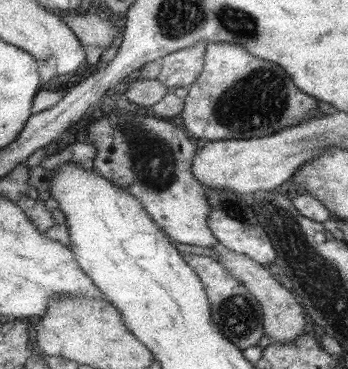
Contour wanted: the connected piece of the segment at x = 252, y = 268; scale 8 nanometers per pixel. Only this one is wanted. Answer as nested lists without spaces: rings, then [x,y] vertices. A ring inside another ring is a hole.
[[[213,246],[212,250],[213,254],[215,254],[215,260],[223,264],[224,268],[256,297],[261,308],[264,308],[264,331],[272,342],[287,342],[300,338],[301,335],[305,334],[302,331],[305,322],[303,322],[303,314],[301,314],[299,304],[295,302],[295,298],[291,296],[289,290],[285,290],[281,284],[273,279],[266,265],[259,264],[248,256],[229,249],[217,252]]]

